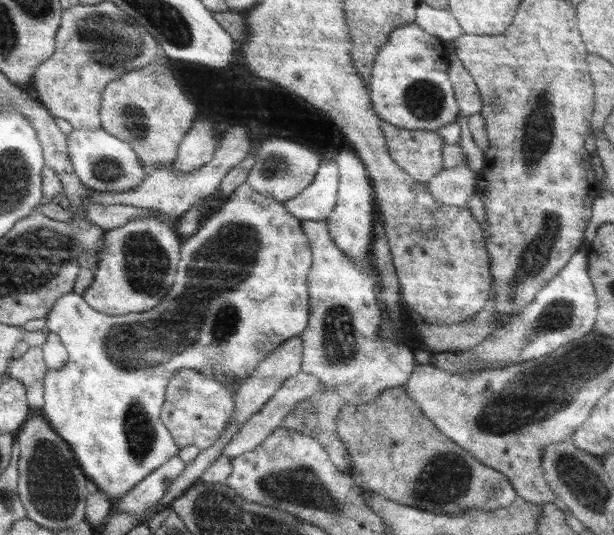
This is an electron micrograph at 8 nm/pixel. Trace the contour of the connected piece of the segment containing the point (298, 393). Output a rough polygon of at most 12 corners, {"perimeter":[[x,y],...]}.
{"perimeter":[[300,370],[226,442],[234,459],[259,446],[320,380]]}

